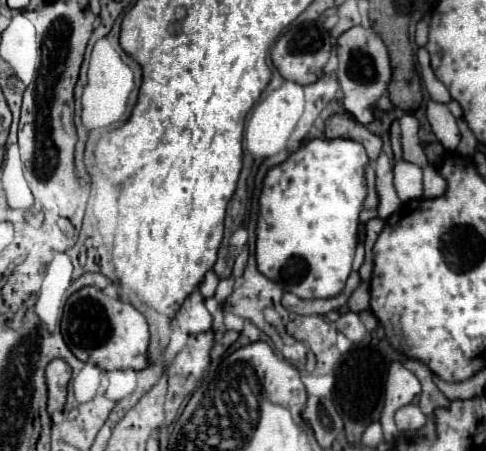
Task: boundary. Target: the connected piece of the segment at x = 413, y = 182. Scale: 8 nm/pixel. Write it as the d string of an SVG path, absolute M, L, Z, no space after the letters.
M393 123L391 127L391 141L393 141L393 153L395 153L395 191L403 203L421 199L423 197L423 169L419 165L407 163L401 159L401 131L399 123Z

